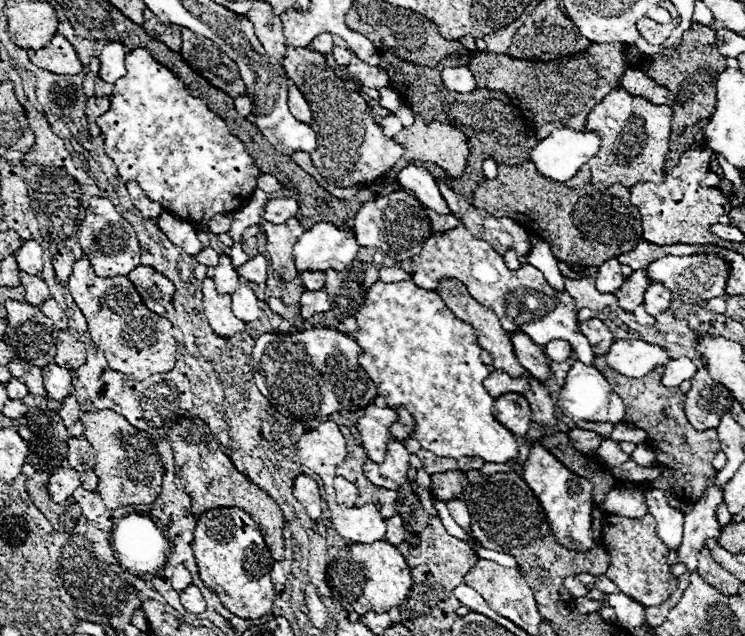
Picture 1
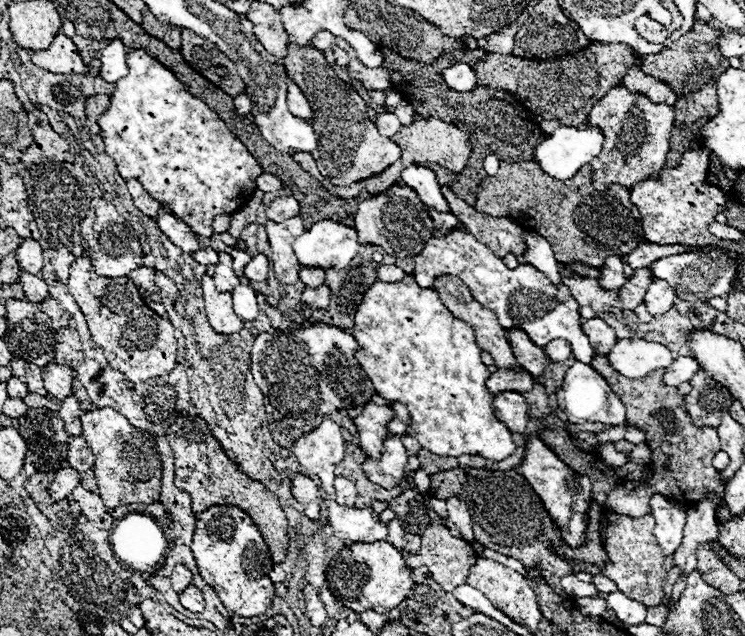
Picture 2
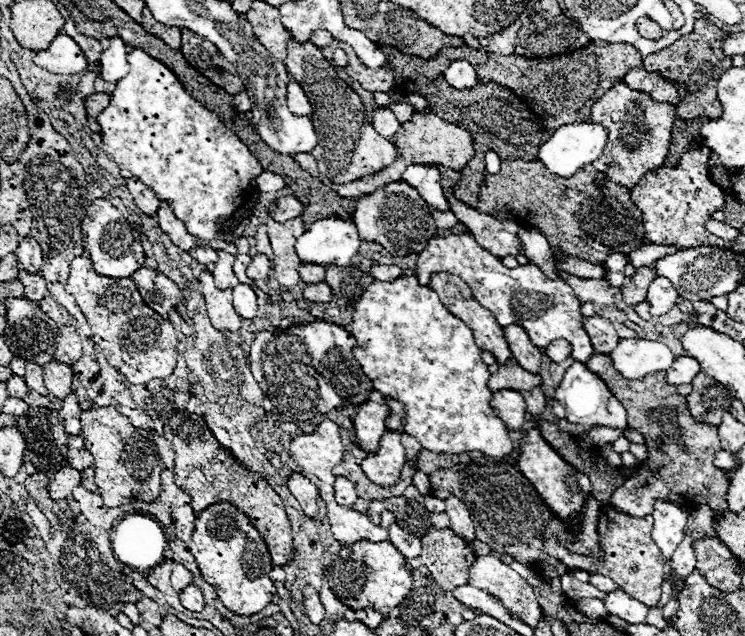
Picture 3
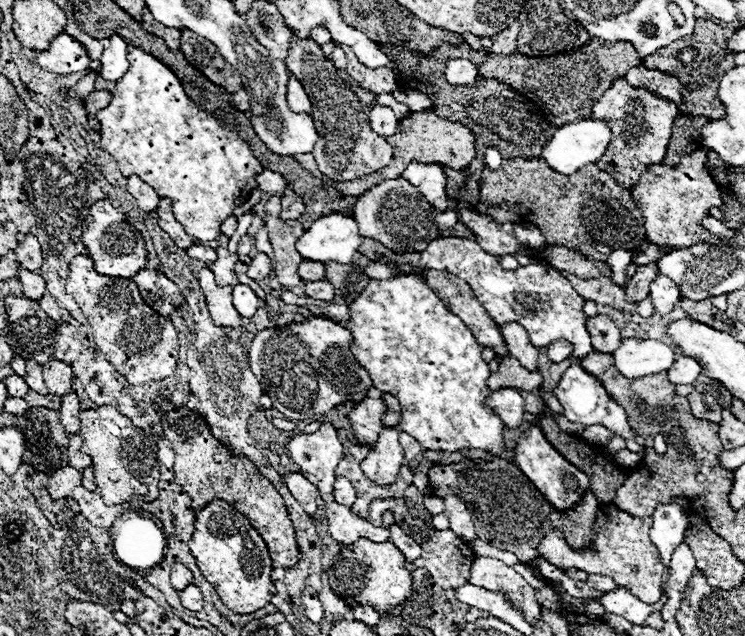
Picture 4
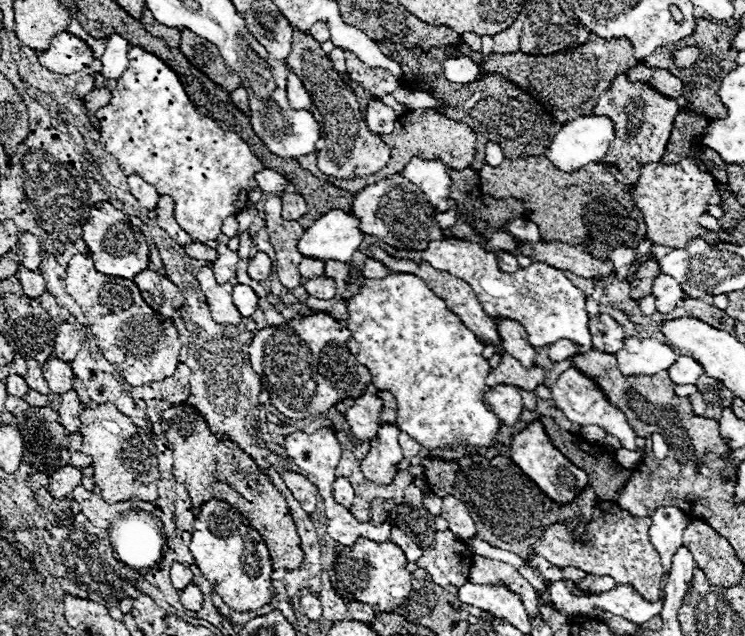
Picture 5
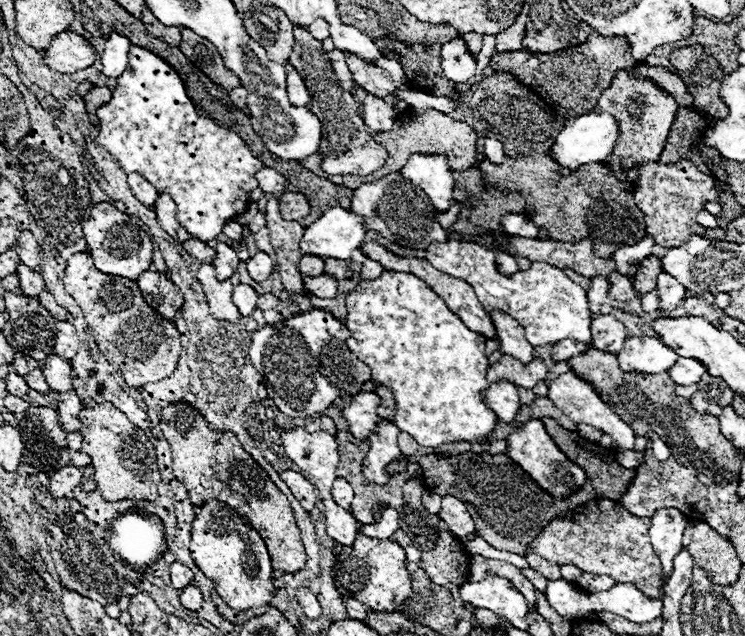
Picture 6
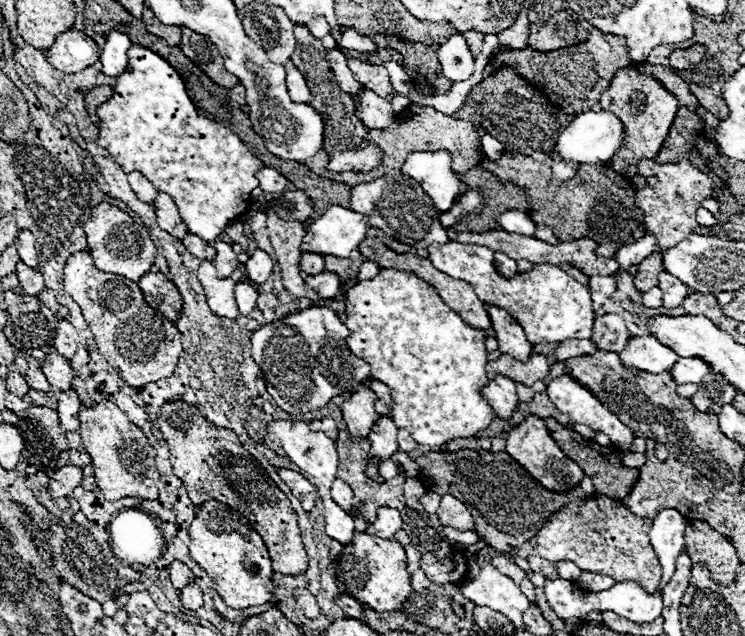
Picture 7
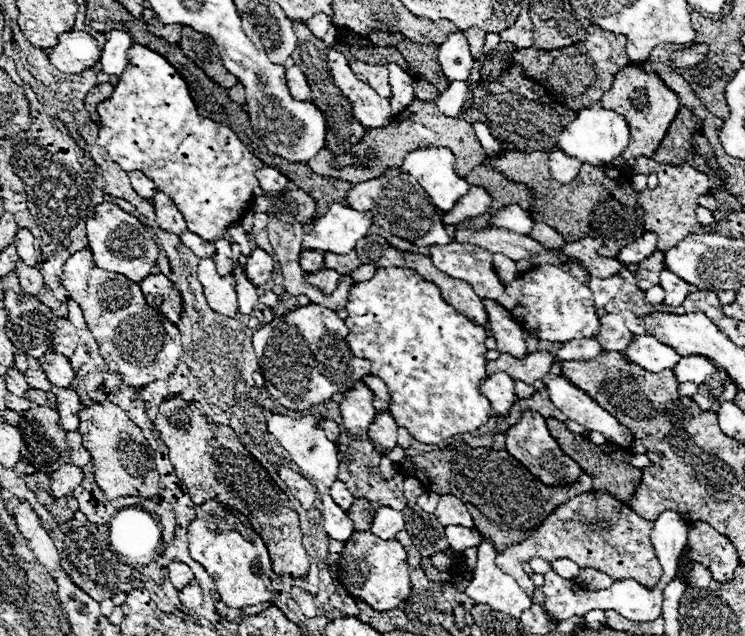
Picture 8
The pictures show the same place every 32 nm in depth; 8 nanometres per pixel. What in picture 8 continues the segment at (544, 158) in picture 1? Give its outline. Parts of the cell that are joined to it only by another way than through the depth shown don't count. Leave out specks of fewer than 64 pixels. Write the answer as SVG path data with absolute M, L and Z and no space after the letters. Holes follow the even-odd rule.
M594 106L594 108L584 108L584 112L580 112L576 120L572 120L562 130L558 138L558 150L562 150L566 156L578 158L582 164L606 166L612 162L612 158L616 158L624 150L624 146L628 144L628 138L630 138L630 130L626 120L622 120L620 114Z

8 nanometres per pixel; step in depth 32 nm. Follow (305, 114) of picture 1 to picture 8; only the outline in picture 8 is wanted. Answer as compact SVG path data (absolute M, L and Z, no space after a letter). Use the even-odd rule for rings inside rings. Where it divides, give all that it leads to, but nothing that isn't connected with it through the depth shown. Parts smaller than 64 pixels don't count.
M288 60L284 66L286 66L286 80L288 80L288 88L290 88L292 96L296 100L310 100L312 92L310 92L310 86L308 86L304 74L300 72L300 68L292 60Z

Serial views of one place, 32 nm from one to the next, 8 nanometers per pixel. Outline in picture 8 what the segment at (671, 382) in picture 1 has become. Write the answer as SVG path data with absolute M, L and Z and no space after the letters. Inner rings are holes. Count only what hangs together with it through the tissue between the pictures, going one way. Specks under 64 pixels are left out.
M686 356L676 364L676 368L672 368L678 384L684 384L684 382L700 384L714 370L716 370L714 362L706 360L704 356Z

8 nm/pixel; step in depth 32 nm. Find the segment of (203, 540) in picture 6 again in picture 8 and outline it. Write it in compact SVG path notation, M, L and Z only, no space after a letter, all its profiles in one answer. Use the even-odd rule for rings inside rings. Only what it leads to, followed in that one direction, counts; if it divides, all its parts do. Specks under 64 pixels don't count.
M206 500L198 506L196 518L188 526L188 548L192 560L204 566L216 584L216 592L230 608L244 608L272 598L272 560L264 540L254 532L250 522L238 510Z

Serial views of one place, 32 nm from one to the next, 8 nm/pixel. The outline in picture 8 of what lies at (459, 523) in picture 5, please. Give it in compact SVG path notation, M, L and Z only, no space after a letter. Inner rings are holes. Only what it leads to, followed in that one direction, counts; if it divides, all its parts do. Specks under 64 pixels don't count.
M452 494L440 496L438 508L436 508L436 518L442 526L464 526L464 528L474 528L472 516L466 510L466 506Z

